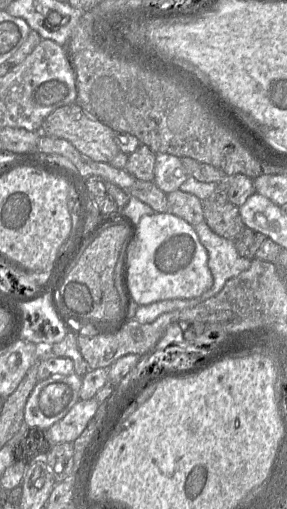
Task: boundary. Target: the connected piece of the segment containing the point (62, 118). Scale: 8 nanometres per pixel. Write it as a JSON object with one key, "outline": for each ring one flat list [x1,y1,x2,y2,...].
{"outline":[[77,104,62,106,46,117,41,125,41,133,60,138,72,144,80,153,95,162,110,163,120,152,115,142,115,132,108,126,89,117]]}

